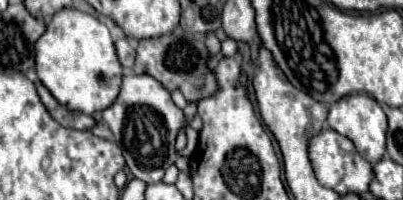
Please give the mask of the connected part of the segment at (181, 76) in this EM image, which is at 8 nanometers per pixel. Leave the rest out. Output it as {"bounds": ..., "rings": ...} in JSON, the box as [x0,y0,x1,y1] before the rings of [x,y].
{"bounds":[133,28,219,102],"rings":[[[175,28],[175,32],[169,32],[165,36],[139,40],[133,72],[153,76],[169,92],[181,90],[181,94],[185,96],[187,102],[199,102],[203,98],[213,96],[219,90],[217,76],[209,68],[207,60],[209,60],[209,50],[207,50],[203,38],[201,36],[191,36],[191,34],[183,32],[181,28]]]}

